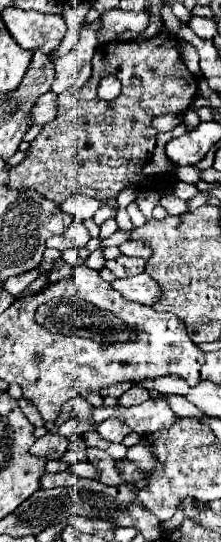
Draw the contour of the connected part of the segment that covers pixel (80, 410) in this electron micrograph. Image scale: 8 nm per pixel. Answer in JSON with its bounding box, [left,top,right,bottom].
[57,397,95,425]

